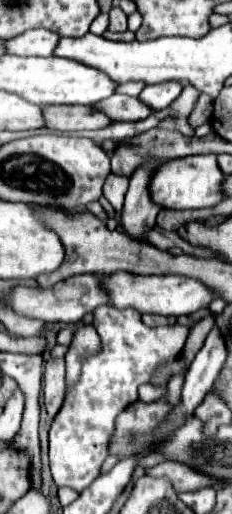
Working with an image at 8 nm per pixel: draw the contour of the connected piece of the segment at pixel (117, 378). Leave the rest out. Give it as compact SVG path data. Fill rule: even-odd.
M99 306L93 312L93 326L101 336L101 352L91 356L81 370L81 380L67 392L65 402L49 430L49 466L57 486L69 486L77 492L87 488L101 470L109 454L109 440L117 414L137 400L137 388L151 380L151 372L171 358L177 358L185 346L189 328L183 324L149 328L141 322L137 310L117 310Z

